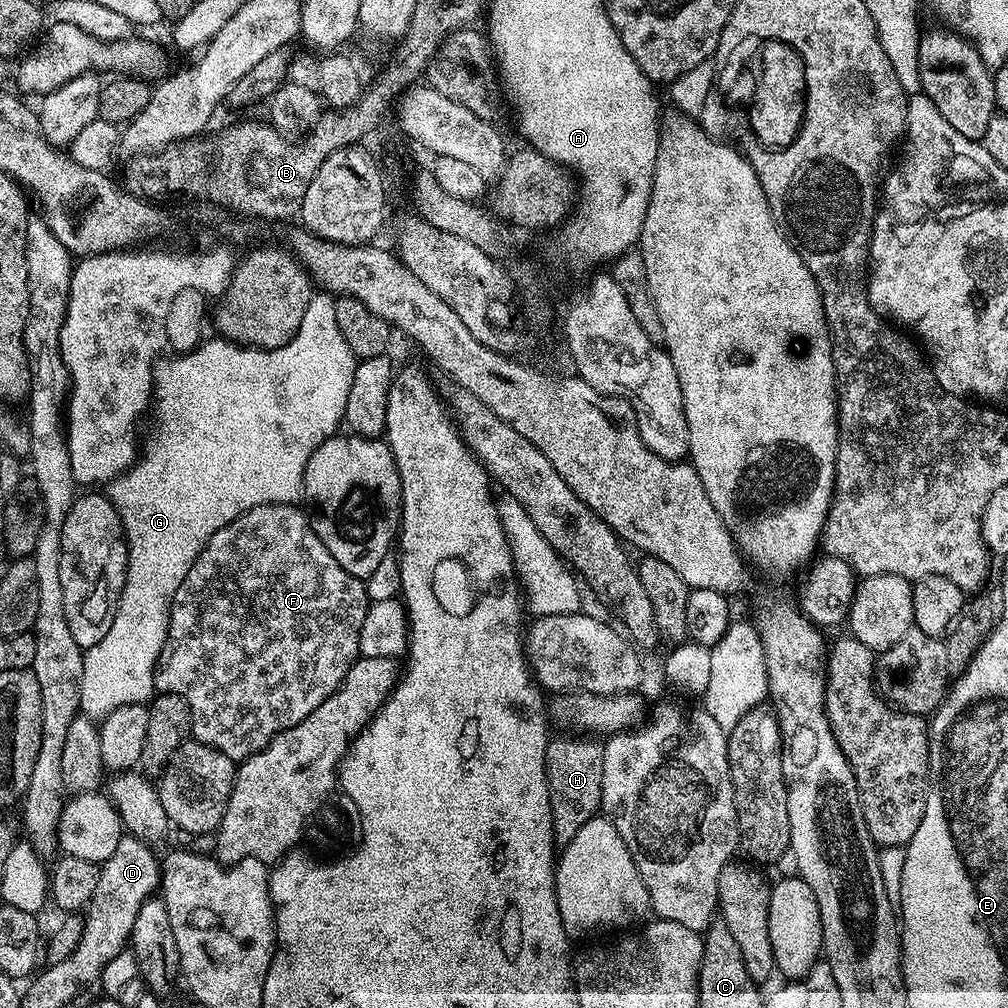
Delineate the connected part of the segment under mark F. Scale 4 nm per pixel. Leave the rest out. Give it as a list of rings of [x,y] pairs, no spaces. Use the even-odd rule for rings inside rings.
[[[296,504],[254,506],[210,537],[194,566],[190,566],[190,574],[182,578],[182,586],[178,586],[168,611],[168,637],[156,659],[156,692],[173,692],[186,698],[192,715],[191,739],[226,754],[226,758],[234,762],[250,758],[265,748],[275,736],[282,734],[282,730],[290,730],[290,726],[298,726],[306,714],[314,714],[314,710],[318,710],[318,706],[322,706],[330,694],[340,689],[340,683],[346,678],[350,666],[360,656],[358,634],[362,634],[362,618],[366,618],[369,603],[365,581],[361,577],[351,576],[342,570],[342,566],[338,566],[338,562],[334,562],[330,550],[326,550],[312,529],[312,521],[303,507]]]

